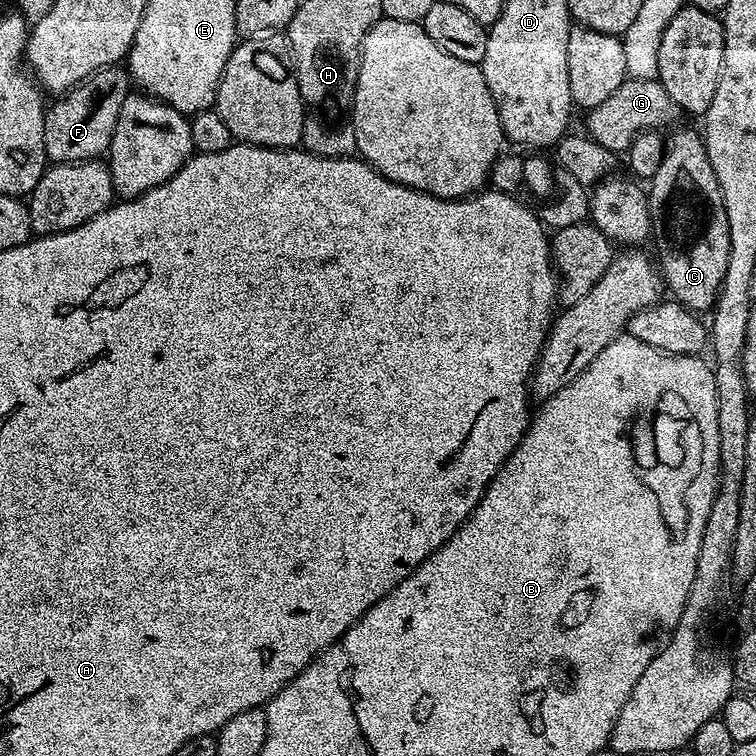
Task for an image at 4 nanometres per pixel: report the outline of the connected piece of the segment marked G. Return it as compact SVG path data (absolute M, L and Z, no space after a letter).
M628 77L602 105L589 109L587 116L587 135L613 154L624 154L639 133L662 130L664 126L673 127L678 122L676 120L681 119L682 113L659 79Z

